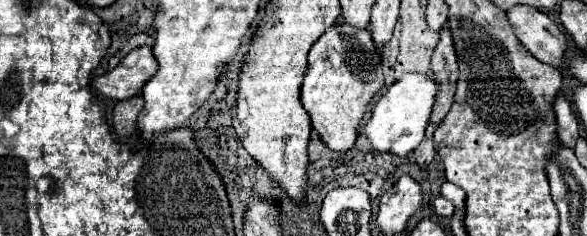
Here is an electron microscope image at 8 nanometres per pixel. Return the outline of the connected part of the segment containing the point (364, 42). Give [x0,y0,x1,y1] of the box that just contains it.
[302,23,384,151]

